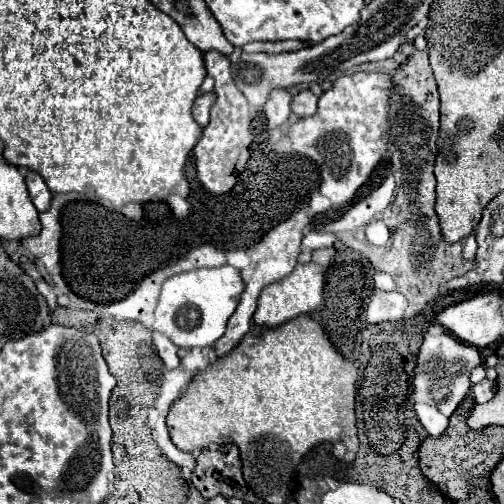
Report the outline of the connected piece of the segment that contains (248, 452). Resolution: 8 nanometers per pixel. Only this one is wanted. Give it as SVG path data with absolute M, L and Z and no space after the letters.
M300 314L282 328L254 326L254 331L250 330L228 356L220 358L214 366L194 376L188 390L170 408L168 430L174 446L184 452L236 444L240 448L244 480L248 484L288 484L296 464L300 464L304 454L322 442L342 442L346 446L342 460L346 464L354 460L359 449L354 414L356 378L358 368L336 352L322 326L314 318Z

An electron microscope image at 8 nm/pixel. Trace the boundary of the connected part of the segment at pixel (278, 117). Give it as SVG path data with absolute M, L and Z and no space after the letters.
M276 90L268 96L268 102L264 104L264 114L270 128L278 128L286 124L286 120L290 118L290 102L292 96L288 90Z

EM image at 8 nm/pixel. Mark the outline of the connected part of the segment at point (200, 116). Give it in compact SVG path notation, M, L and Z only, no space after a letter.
M208 92L208 94L200 94L200 96L194 100L192 116L194 116L194 120L196 120L200 126L206 126L206 124L208 124L208 114L210 114L212 100L214 100L212 92Z

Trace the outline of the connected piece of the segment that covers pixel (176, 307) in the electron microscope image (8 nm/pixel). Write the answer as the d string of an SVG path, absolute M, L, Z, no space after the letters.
M230 264L174 274L162 286L152 330L166 334L180 348L212 346L224 334L226 322L234 314L244 288L246 284L240 276L240 270L232 268Z

